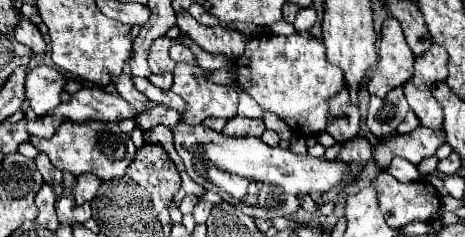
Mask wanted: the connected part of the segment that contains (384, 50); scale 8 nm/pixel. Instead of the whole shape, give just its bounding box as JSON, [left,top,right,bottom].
[367,17,415,95]

